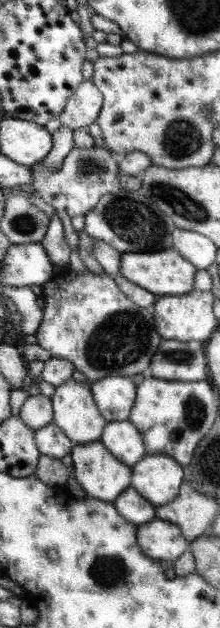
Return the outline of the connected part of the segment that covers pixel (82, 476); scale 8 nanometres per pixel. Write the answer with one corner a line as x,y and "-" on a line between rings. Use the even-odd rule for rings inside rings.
100,440
89,444
72,444
69,455
72,459
73,477
89,498
99,501
113,501
119,493
131,486
132,470
124,462
117,460

